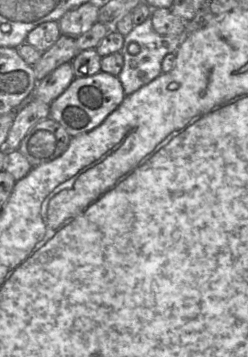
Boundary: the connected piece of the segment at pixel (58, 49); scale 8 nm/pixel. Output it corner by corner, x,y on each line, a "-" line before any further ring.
61,34
59,39
47,51
42,53
39,61
34,65
30,65
34,69
37,82
61,64
72,62
79,52
76,38

